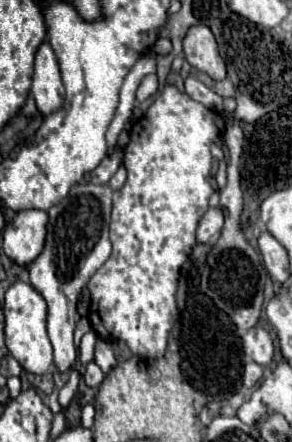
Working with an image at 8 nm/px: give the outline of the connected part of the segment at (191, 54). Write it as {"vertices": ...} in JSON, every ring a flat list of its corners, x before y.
{"vertices":[[203,24,191,26,183,38,185,60,199,72,211,76,213,80,225,78,225,62,217,52,217,42,211,30]]}

